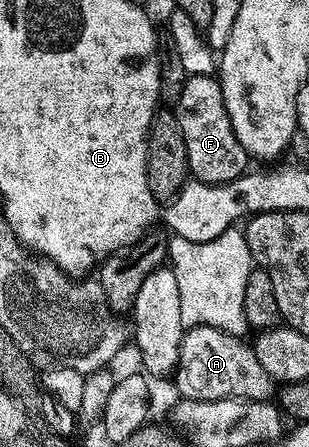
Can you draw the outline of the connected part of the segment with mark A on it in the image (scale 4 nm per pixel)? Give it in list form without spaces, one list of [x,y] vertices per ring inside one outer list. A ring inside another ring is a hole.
[[[191,327],[182,334],[181,348],[175,368],[177,391],[182,400],[215,401],[216,399],[243,399],[251,403],[272,400],[275,381],[259,365],[256,350],[245,344],[244,338],[229,335],[214,327]]]

